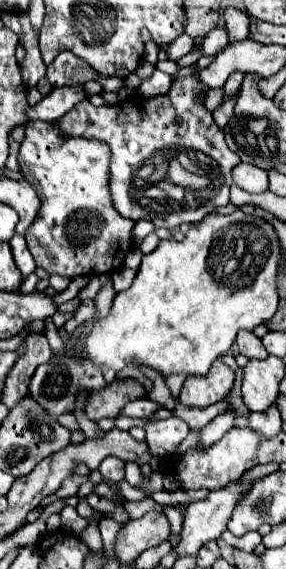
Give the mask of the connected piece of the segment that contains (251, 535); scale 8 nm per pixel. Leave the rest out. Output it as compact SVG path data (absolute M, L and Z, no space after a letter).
M228 529L222 533L220 539L226 543L228 542L228 544L233 547L243 549L250 553L253 552L255 547L262 541L262 537L258 531L251 531L246 533L243 537L235 537Z

